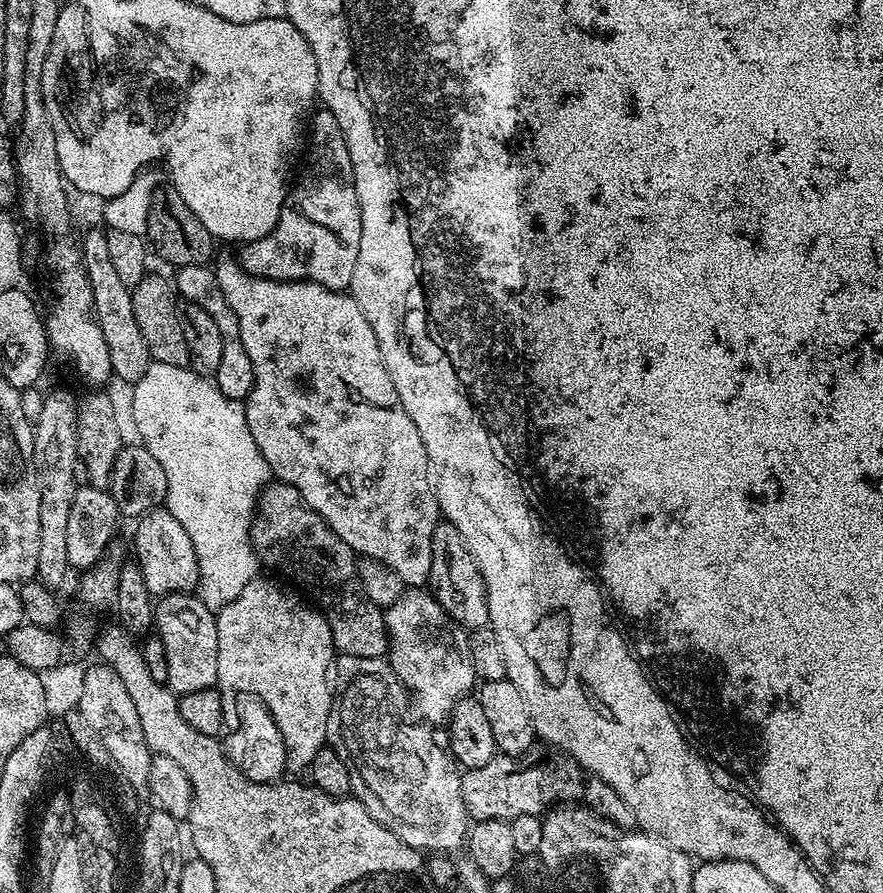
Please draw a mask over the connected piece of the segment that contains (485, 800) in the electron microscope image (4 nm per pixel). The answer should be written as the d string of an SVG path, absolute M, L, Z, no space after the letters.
M555 753L555 757L546 761L542 768L530 768L526 772L516 772L512 769L516 764L513 757L498 754L486 762L485 766L467 769L460 778L462 788L462 800L469 817L473 821L477 820L507 820L522 814L531 816L541 815L544 811L559 804L572 804L583 797L585 779L580 765L567 753Z

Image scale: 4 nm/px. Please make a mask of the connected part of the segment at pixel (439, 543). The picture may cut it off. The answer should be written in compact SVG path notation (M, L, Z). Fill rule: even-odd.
M443 518L437 520L434 538L430 538L430 574L427 587L445 614L461 628L471 630L488 624L486 586L478 570L478 562L474 562L470 550L464 544L462 534L458 534L458 526Z

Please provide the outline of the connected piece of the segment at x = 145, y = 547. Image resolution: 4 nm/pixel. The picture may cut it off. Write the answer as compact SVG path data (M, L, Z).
M167 506L147 512L135 521L136 556L135 563L140 565L142 578L146 578L146 590L153 598L168 596L172 592L192 592L200 583L198 554L190 542L190 534Z

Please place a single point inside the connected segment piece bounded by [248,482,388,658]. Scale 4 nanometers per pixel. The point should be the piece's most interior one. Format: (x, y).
(286, 533)

